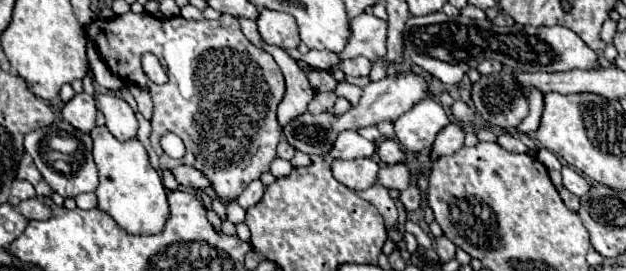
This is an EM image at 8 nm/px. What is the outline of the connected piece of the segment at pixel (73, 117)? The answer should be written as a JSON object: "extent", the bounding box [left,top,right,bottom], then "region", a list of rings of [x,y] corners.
{"extent":[62,92,96,132],"region":[[[80,92],[70,102],[66,102],[62,116],[80,132],[90,132],[96,126],[96,102],[90,94]]]}

